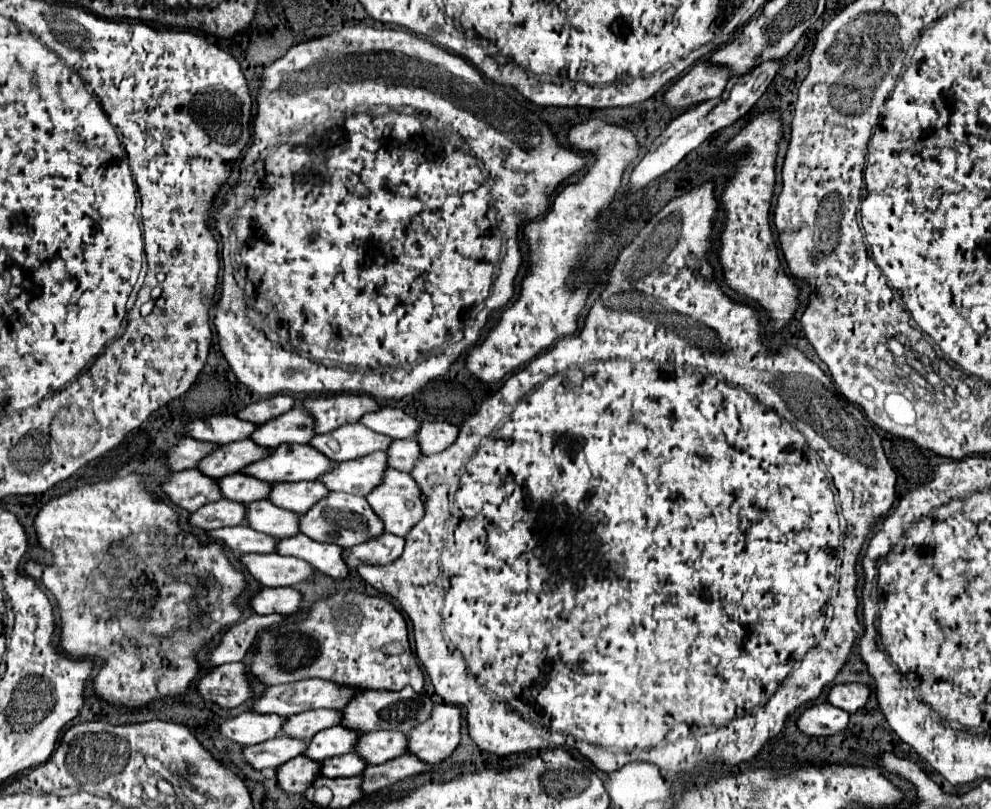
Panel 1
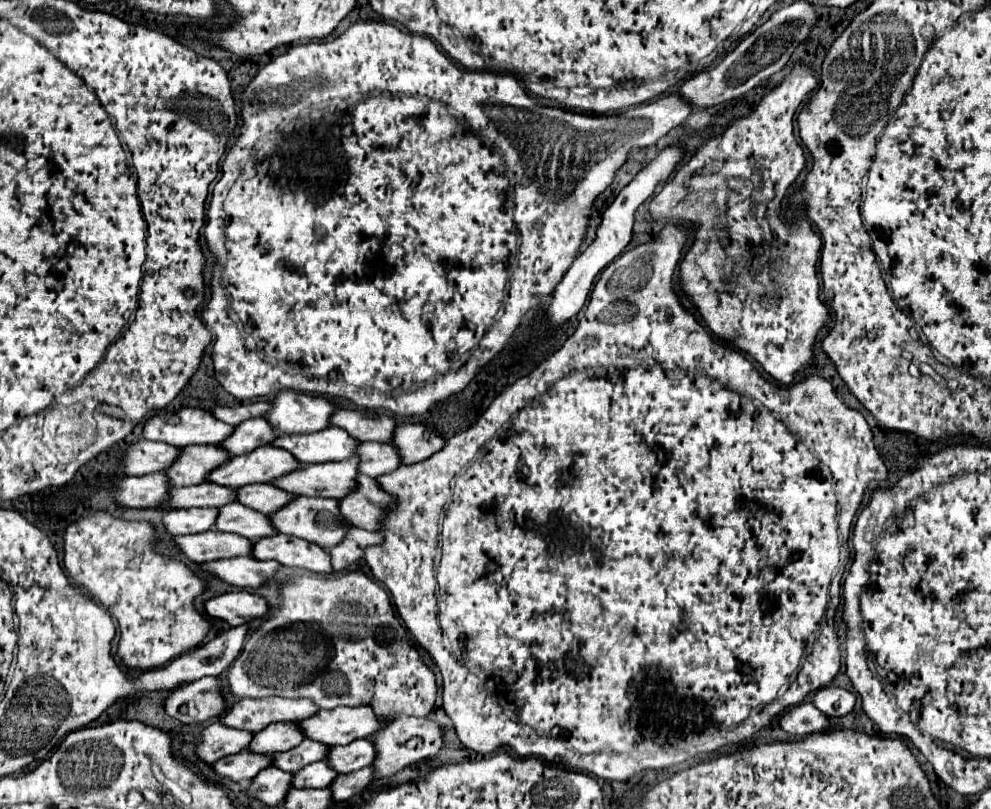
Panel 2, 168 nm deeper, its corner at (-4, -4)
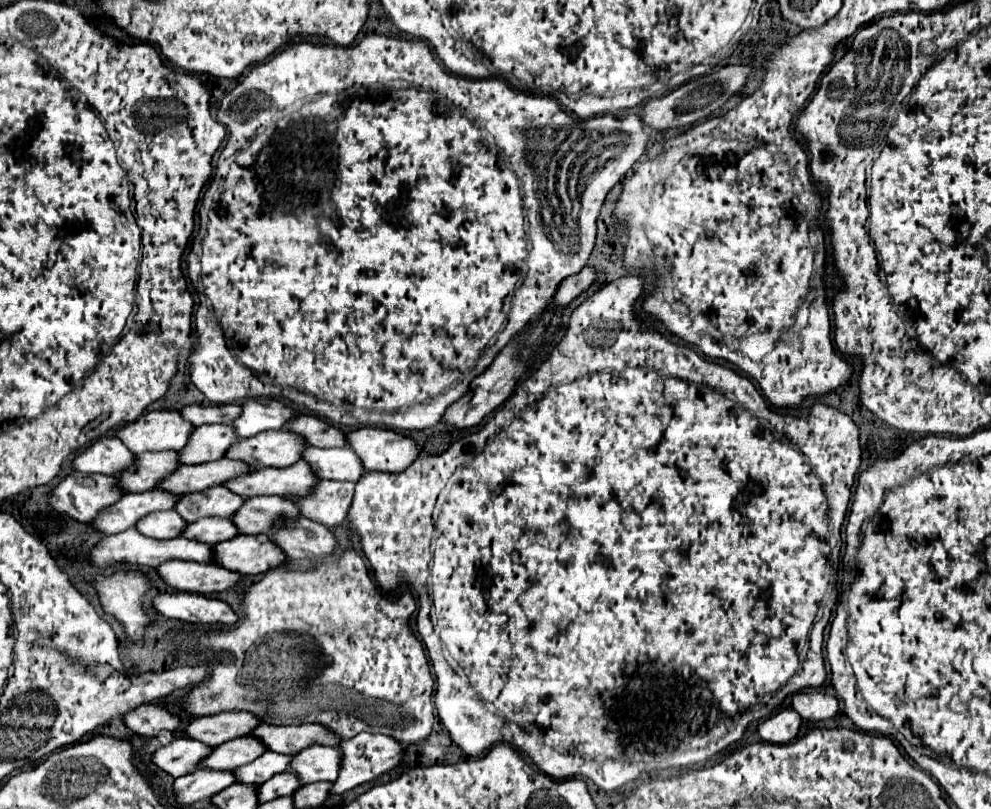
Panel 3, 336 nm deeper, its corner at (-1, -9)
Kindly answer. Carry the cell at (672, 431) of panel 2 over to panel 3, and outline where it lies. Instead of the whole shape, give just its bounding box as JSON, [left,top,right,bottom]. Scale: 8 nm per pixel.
[349,276,861,792]

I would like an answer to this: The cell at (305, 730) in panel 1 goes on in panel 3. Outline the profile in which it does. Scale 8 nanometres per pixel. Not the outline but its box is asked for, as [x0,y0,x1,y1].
[199,736,267,772]

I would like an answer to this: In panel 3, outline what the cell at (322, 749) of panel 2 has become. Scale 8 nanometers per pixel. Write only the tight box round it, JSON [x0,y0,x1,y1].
[233,752,291,784]

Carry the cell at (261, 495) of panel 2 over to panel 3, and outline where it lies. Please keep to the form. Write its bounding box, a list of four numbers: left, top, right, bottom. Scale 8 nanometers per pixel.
[173,486,243,522]

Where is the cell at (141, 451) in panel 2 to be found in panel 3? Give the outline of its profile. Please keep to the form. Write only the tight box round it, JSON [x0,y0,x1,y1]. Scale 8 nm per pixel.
[73,436,133,474]

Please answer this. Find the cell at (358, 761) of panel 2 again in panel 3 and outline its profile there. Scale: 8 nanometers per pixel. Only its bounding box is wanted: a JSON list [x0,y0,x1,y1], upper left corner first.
[289,746,339,784]

